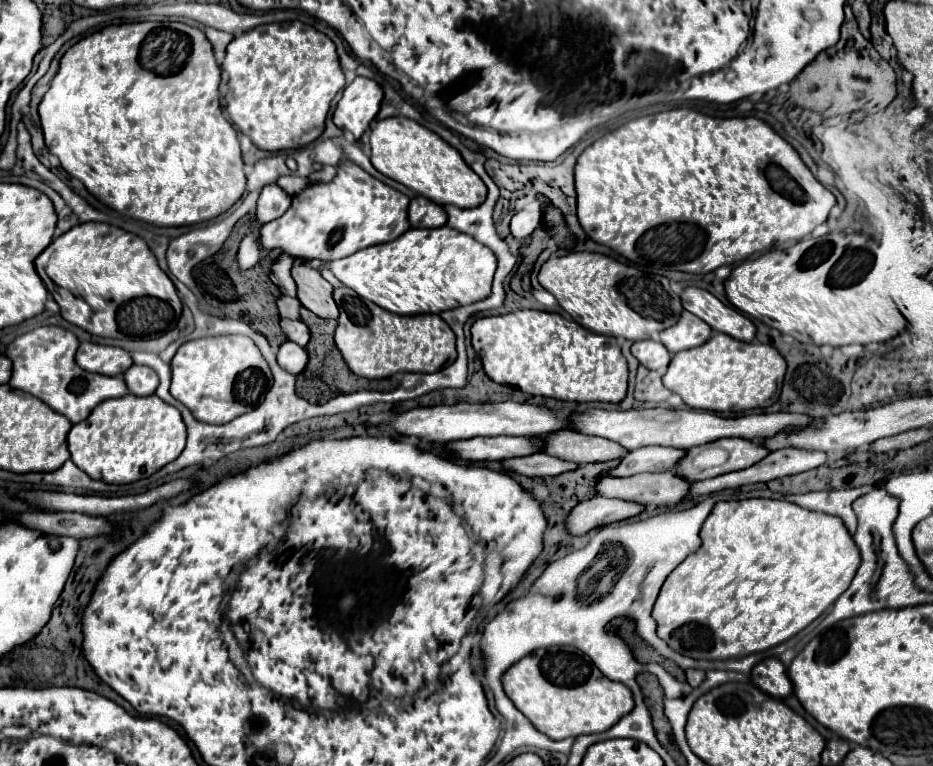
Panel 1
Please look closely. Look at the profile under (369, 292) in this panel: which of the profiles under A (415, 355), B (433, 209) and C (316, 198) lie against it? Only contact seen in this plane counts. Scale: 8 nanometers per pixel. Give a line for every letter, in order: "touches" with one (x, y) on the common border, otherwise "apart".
A: touches (386, 309)
B: touches (428, 228)
C: touches (367, 247)

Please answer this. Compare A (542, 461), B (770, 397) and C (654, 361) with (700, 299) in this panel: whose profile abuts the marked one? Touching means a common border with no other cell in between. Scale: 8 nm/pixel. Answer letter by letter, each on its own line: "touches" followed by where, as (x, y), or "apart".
A: apart
B: touches (738, 339)
C: apart

